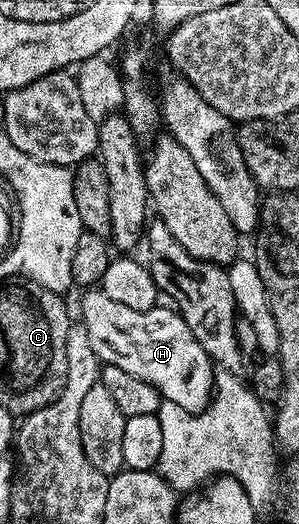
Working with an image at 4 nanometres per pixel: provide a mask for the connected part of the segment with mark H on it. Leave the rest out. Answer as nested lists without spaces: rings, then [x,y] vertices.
[[[99,287],[89,288],[85,293],[88,294],[80,301],[78,317],[89,333],[91,346],[104,365],[120,367],[135,379],[145,380],[157,389],[163,400],[178,403],[178,407],[186,411],[200,413],[208,408],[213,395],[214,362],[208,358],[198,339],[194,339],[190,327],[186,327],[186,323],[175,308],[157,307],[146,311],[134,311],[134,307],[114,303],[114,299],[110,299],[110,295],[106,295]]]

